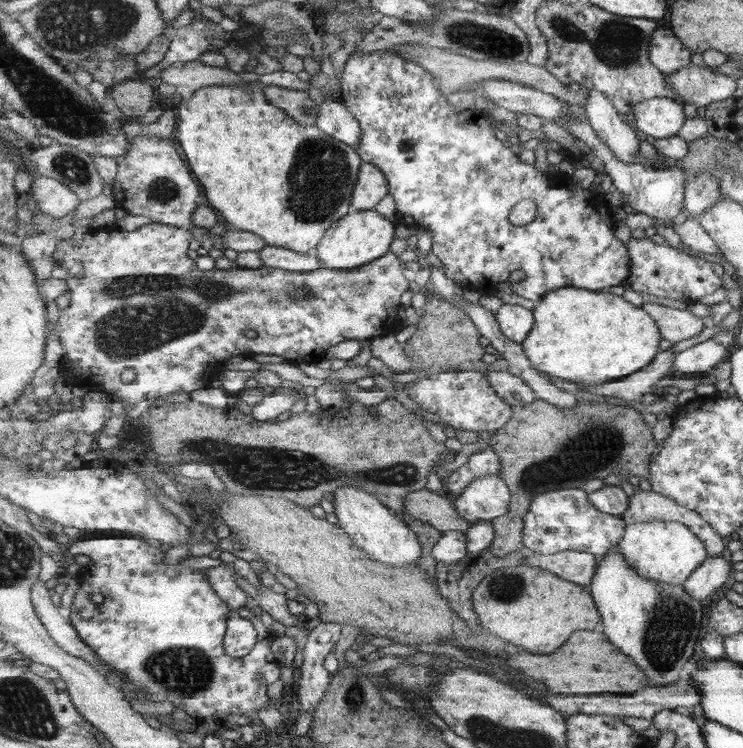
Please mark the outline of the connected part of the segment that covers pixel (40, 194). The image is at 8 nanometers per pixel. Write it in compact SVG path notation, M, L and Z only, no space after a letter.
M40 175L31 185L29 196L36 202L36 207L54 219L61 219L73 213L81 204L81 199L75 191L53 178Z

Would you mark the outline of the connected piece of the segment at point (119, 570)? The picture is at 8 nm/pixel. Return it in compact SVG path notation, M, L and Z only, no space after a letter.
M93 537L89 539L79 539L70 543L69 552L76 555L88 555L93 560L93 563L86 569L82 569L78 575L80 586L73 598L73 604L71 605L70 612L67 613L73 626L77 629L81 639L93 648L97 655L107 663L107 667L111 667L113 671L121 671L121 673L127 675L127 681L131 683L143 684L149 688L149 700L163 702L168 700L173 704L175 708L179 708L187 712L195 720L204 720L204 718L218 718L218 720L224 720L229 714L245 715L254 719L255 715L261 708L267 708L269 704L269 694L267 694L267 686L269 684L275 684L279 678L281 678L281 668L279 661L275 659L273 654L272 643L277 637L267 629L267 626L261 622L259 616L255 616L251 610L247 608L236 609L243 618L251 620L255 624L258 630L258 642L255 648L252 650L250 657L248 658L235 658L225 652L224 641L226 638L226 632L228 630L228 620L231 616L233 609L231 606L225 604L224 600L217 594L217 591L213 589L213 585L209 582L209 577L205 570L195 570L183 564L165 564L165 552L161 551L161 547L157 550L157 547L151 546L149 542L141 537Z

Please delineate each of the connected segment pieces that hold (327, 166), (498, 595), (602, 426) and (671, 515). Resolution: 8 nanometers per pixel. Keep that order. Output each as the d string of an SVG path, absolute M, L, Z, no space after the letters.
M206 86L192 93L190 99L183 100L177 108L176 142L183 156L187 154L187 160L193 168L193 174L201 180L205 196L209 206L217 212L221 212L226 223L251 231L265 239L268 245L289 248L299 253L316 252L319 243L323 240L327 230L347 213L352 212L351 201L358 178L361 165L364 161L359 157L358 150L339 139L322 131L317 125L305 126L297 121L287 111L267 99L262 89L249 89L230 86Z
M537 566L501 567L488 573L473 592L473 608L488 632L523 646L533 654L553 654L577 630L595 630L602 622L595 599L586 587Z
M538 399L531 405L516 409L514 418L511 418L503 429L495 431L488 442L501 457L503 470L500 476L508 484L512 493L509 513L492 520L497 534L489 548L493 556L509 556L525 547L523 546L523 518L537 496L551 490L582 488L587 481L604 479L611 473L616 475L624 473L648 479L651 477L650 462L657 448L653 428L649 428L647 422L642 420L642 412L639 410L630 406L625 408L625 406L584 400L581 400L577 408L569 410Z
M636 489L630 497L630 507L623 518L627 525L653 521L683 523L706 542L709 557L721 555L727 548L725 538L719 535L699 513L658 492Z

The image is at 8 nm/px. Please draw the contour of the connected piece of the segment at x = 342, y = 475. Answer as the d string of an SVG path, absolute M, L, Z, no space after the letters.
M389 398L377 408L376 417L365 414L364 405L356 404L351 418L331 418L325 409L313 414L303 413L285 416L275 424L255 420L251 414L242 414L234 408L209 408L207 404L189 399L185 403L167 403L161 407L151 406L139 417L150 433L150 444L161 459L169 462L205 461L225 481L228 492L245 496L267 496L287 498L301 507L320 506L327 493L335 494L344 487L364 489L373 494L382 504L399 512L402 519L418 534L423 545L423 556L419 566L427 571L431 580L437 583L437 560L432 555L434 546L444 536L433 525L423 522L407 513L405 498L410 493L427 489L427 474L436 469L437 461L449 453L444 442L437 442L429 430L399 400Z

